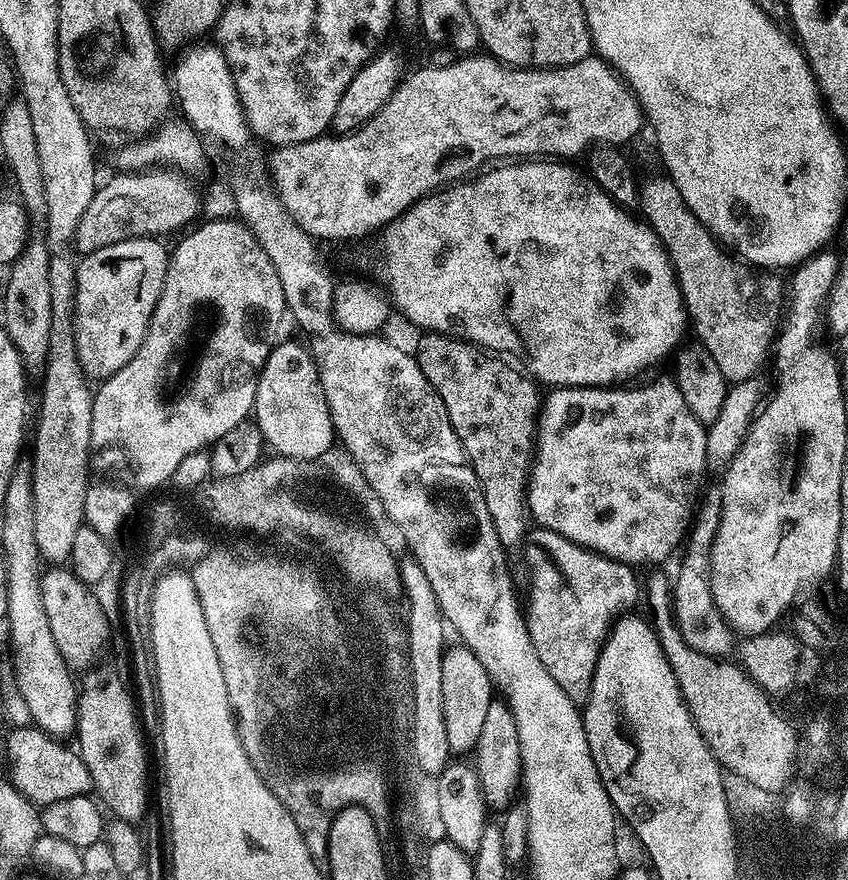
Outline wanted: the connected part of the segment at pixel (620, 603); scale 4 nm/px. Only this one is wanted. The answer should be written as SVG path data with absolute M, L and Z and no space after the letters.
M537 527L527 541L528 568L532 571L532 590L526 615L527 632L532 636L542 666L580 706L588 699L596 660L618 614L627 613L642 596L642 584L631 567L601 556Z

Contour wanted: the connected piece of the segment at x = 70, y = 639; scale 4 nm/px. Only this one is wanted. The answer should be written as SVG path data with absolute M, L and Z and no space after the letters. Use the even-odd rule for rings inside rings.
M48 566L40 573L40 592L42 608L46 612L46 619L50 622L50 633L61 652L66 664L73 669L84 670L93 663L98 650L104 644L104 633L108 630L108 620L100 610L96 610L96 604L91 596L89 585L86 585L72 573L68 566Z

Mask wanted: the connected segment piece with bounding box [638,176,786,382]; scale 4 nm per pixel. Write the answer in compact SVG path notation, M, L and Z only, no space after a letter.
M661 176L658 180L652 180L648 183L643 184L643 186L639 189L638 192L638 205L640 204L640 208L644 211L643 219L646 221L649 228L652 229L653 232L656 233L656 237L660 240L660 244L664 247L664 251L668 253L668 260L672 264L672 271L676 273L676 281L678 282L678 286L680 287L680 293L682 294L682 298L684 299L684 306L686 309L687 319L690 321L690 328L696 331L695 339L699 341L699 343L704 345L706 351L709 352L711 358L714 358L715 365L721 370L725 379L728 382L735 382L738 380L750 380L753 379L757 375L756 371L759 370L760 367L764 364L764 359L769 359L770 349L773 347L774 341L778 335L778 329L782 323L782 301L786 296L786 288L782 283L780 285L779 275L776 274L761 274L759 271L753 270L747 263L739 262L733 260L734 262L729 265L726 264L722 252L723 249L721 245L718 243L715 236L709 232L708 227L698 219L693 212L684 205L684 199L682 198L682 194L678 194L678 186L674 186L674 182L669 180L667 177Z

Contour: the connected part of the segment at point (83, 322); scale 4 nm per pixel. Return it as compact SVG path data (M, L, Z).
M150 236L114 242L114 246L102 246L98 250L87 253L76 265L76 341L78 342L78 362L82 366L84 375L93 381L103 382L108 377L113 376L118 370L122 370L122 366L126 366L126 362L130 362L130 358L134 358L134 354L138 354L138 350L146 338L148 323L154 314L154 306L158 306L158 298L162 294L162 286L166 282L166 274L168 273L170 252L167 247L164 249L160 244L163 243L159 239Z

